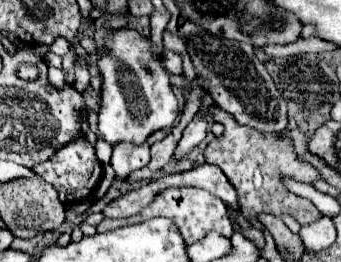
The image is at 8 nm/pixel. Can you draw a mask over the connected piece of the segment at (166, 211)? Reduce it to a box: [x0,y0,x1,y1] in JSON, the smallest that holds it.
[96,188,232,246]

